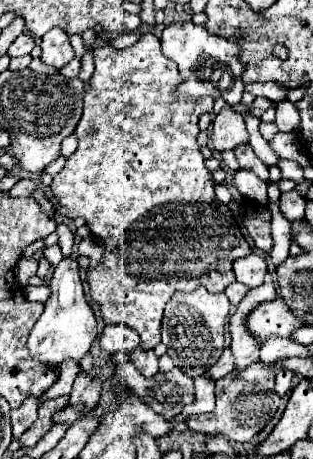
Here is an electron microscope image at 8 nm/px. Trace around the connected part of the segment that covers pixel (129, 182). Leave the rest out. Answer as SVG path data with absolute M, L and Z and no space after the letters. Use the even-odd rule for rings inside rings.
M144 33L136 45L126 47L126 49L114 49L110 43L98 47L94 51L94 63L96 63L96 71L88 81L90 87L84 93L84 113L82 113L82 119L80 119L80 123L76 127L78 149L66 159L64 169L54 177L54 181L50 185L50 193L60 201L60 207L64 209L66 217L70 217L70 219L84 217L88 229L92 231L92 235L96 235L104 243L106 251L104 251L102 263L88 273L90 297L92 297L92 301L96 301L100 305L102 319L106 323L126 323L126 325L130 325L132 329L136 329L140 333L140 339L142 339L140 347L142 349L154 349L160 343L160 321L162 321L162 311L164 311L164 305L168 303L168 299L176 291L192 291L198 285L204 285L210 293L224 291L234 281L234 273L232 273L234 259L246 257L250 253L250 245L244 239L244 235L240 231L240 225L234 219L232 211L226 205L220 205L220 201L216 199L212 175L204 165L204 157L202 157L198 141L196 141L198 131L200 131L198 129L198 119L200 119L202 113L212 111L212 99L204 97L204 99L196 99L196 101L184 101L184 99L170 97L170 83L180 83L182 77L180 77L180 71L176 69L176 63L162 55L160 41L152 33ZM90 129L96 129L96 135L88 135Z

